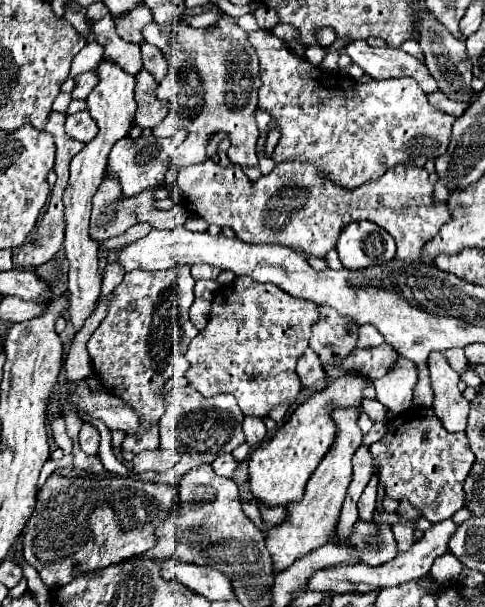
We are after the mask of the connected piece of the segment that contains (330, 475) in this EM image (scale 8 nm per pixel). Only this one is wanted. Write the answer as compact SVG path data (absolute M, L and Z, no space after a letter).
M337 409L337 411L333 411L333 419L337 423L335 443L331 445L331 449L323 457L323 461L319 463L319 469L315 469L315 473L309 477L303 499L289 503L285 507L287 519L267 531L265 547L271 555L275 573L287 569L297 559L305 557L307 553L311 553L313 549L329 543L335 537L337 517L339 517L339 511L341 511L341 505L343 505L343 499L345 499L345 493L347 493L347 485L351 483L351 473L353 473L351 459L353 459L355 451L359 449L361 437L363 437L359 427L357 427L357 417L359 417L357 409Z

